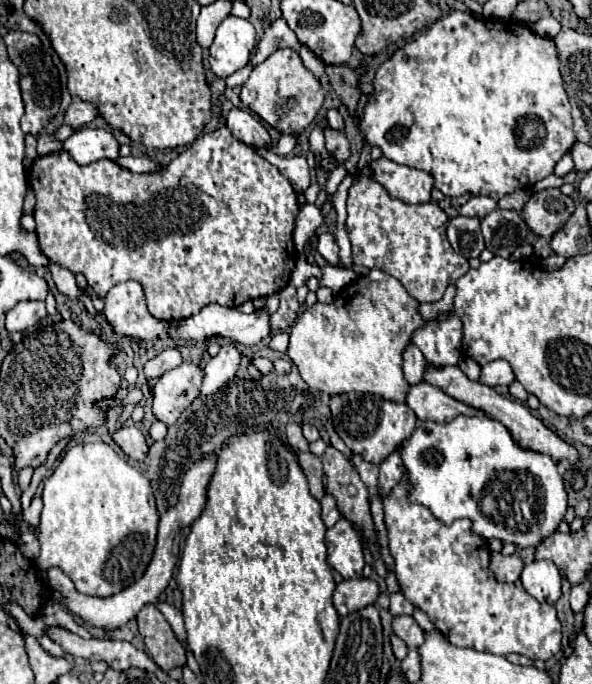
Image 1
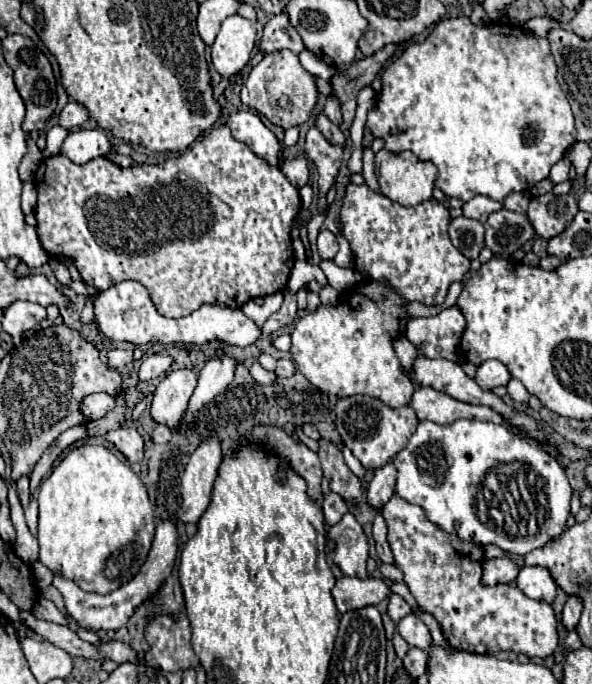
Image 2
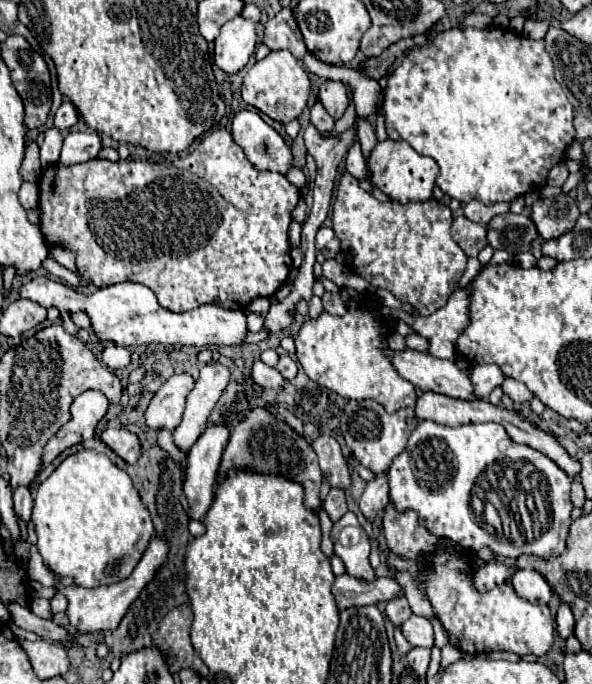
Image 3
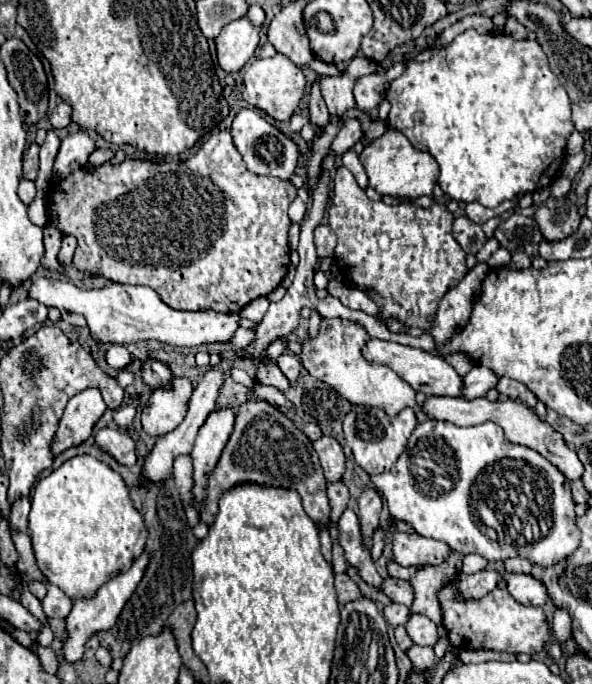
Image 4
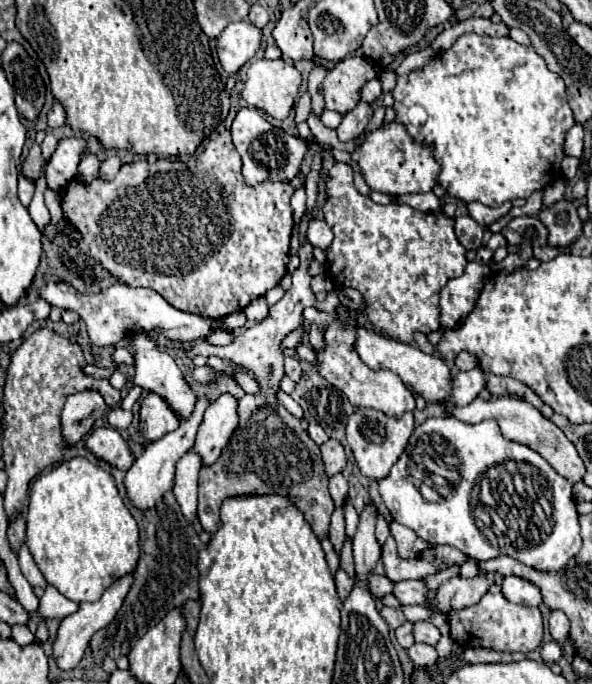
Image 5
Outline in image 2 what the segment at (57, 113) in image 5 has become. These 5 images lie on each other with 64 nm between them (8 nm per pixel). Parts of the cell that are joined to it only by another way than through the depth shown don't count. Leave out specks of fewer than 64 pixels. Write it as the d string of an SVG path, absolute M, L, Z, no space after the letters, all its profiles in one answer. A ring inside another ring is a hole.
M68 100L68 104L62 108L62 112L58 114L58 124L66 130L72 130L72 128L78 128L82 126L84 122L88 120L88 112L84 106L80 106L78 102L74 100Z

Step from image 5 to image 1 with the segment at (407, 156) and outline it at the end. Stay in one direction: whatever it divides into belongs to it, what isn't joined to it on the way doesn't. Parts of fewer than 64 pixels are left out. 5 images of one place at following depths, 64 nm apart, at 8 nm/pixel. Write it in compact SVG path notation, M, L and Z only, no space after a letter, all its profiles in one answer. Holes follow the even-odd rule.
M386 156L372 160L370 166L374 172L374 178L392 198L404 200L406 204L422 204L430 200L432 182L434 182L430 172L396 164Z

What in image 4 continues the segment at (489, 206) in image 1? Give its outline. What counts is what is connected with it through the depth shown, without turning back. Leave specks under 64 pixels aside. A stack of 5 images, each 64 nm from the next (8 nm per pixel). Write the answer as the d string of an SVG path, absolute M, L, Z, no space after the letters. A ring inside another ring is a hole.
M510 200L502 202L502 204L496 206L496 208L486 208L486 206L478 204L478 202L470 202L470 204L466 206L466 216L468 216L472 222L476 222L476 224L484 224L484 222L488 222L490 218L502 216L504 212L508 212L508 210L512 210L512 208L514 208L514 202L510 202Z

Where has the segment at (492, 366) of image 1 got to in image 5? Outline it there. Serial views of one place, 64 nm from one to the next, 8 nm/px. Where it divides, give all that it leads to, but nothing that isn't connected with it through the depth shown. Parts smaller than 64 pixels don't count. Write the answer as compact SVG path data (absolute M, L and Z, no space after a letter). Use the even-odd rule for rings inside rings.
M480 368L468 370L468 372L456 372L452 376L452 396L446 398L446 402L450 404L470 404L480 390L484 390L486 378L484 372Z

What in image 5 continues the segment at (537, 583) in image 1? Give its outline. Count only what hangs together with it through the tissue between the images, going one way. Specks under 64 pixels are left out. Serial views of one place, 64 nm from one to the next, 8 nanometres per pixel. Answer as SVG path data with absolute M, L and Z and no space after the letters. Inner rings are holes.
M506 576L502 580L502 596L508 602L524 604L524 606L540 606L542 604L540 590L532 582L518 578L518 576Z

